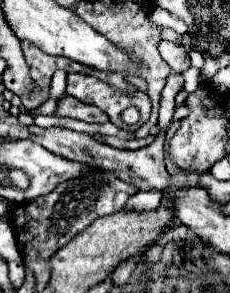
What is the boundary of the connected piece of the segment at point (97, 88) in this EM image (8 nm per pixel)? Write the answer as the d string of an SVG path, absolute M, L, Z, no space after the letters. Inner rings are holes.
M69 72L67 74L67 94L81 100L83 104L93 104L101 108L109 116L109 122L113 122L117 128L123 128L123 130L135 130L143 126L151 114L151 100L145 92L137 90L135 94L125 94L125 92L111 88L107 82L95 76L87 76L87 74ZM129 106L135 106L141 112L141 118L135 126L127 126L121 120L121 112Z

